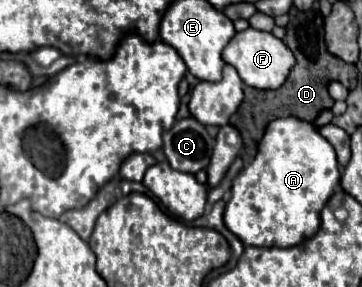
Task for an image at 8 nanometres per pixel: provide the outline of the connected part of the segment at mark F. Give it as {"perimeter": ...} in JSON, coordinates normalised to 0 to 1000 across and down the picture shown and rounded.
{"perimeter":[[[693,94],[655,115],[627,150],[627,164],[610,185],[610,206],[627,226],[655,240],[655,254],[677,296],[704,303],[704,310],[771,310],[787,289],[804,233],[815,226],[815,199],[804,192],[804,178],[787,164],[787,150],[776,136],[765,136],[732,108],[704,108]]]}

